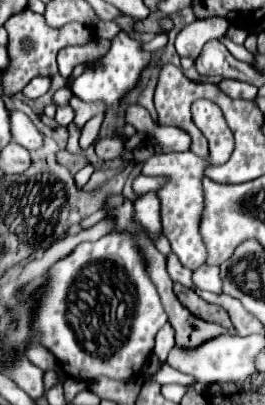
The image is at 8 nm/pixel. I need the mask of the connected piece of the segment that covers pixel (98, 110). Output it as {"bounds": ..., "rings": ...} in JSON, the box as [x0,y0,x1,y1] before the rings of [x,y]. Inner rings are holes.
{"bounds":[69,95,105,128],"rings":[[[73,95],[69,104],[75,110],[75,120],[73,122],[79,128],[83,128],[85,122],[91,120],[95,114],[103,114],[105,112],[105,104],[103,102],[83,102],[83,100],[79,100],[75,95]]]}

